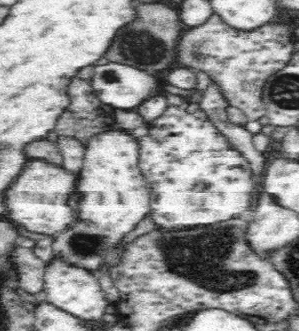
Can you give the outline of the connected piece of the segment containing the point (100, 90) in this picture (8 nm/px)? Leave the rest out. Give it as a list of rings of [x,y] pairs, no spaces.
[[[106,63],[101,67],[95,67],[93,77],[89,79],[95,95],[105,105],[113,109],[134,110],[145,97],[151,97],[153,89],[157,89],[157,80],[150,73],[142,72],[141,69],[129,69],[129,65],[117,65],[117,63]]]

